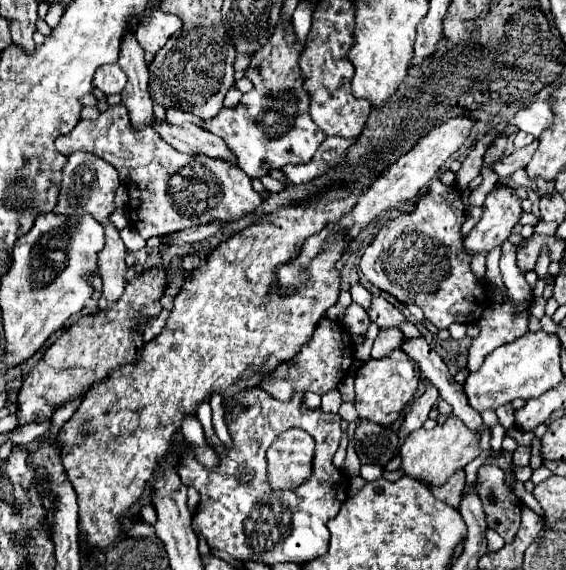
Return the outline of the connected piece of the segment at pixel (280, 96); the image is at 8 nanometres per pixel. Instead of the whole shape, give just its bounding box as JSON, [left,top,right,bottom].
[167,21,325,177]

